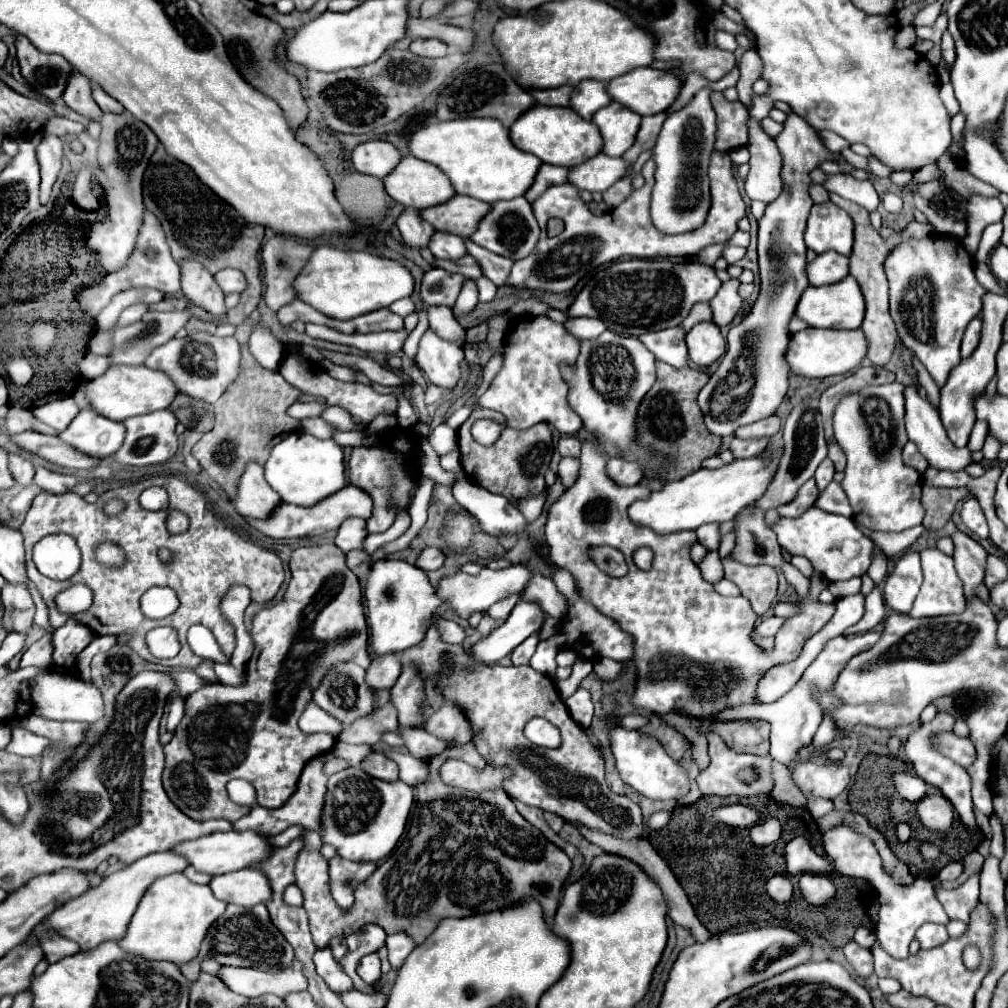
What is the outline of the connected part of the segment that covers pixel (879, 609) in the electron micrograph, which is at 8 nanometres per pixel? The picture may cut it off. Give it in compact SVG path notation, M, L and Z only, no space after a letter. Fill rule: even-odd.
M875 585L873 591L867 595L865 599L865 615L859 623L855 623L853 627L849 627L845 633L851 635L851 633L865 633L865 631L871 631L875 629L883 619L885 619L885 603L883 603L883 595L879 591L879 587Z

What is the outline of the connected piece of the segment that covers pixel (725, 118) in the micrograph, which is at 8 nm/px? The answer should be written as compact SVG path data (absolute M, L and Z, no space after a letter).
M713 93L711 95L713 109L717 113L717 141L715 141L715 151L729 151L747 145L749 141L749 127L747 119L749 113L743 103L739 101L727 101L723 93Z

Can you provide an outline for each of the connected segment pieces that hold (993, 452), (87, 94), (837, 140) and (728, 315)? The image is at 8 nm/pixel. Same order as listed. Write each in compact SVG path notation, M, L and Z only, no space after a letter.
M989 435L989 437L985 439L985 445L983 445L983 455L985 455L985 459L987 459L987 461L997 459L997 451L999 451L999 447L1001 447L1001 443L999 443L993 435Z
M75 71L75 75L69 77L67 89L63 93L63 101L73 111L77 111L79 115L83 115L89 121L99 121L99 115L103 115L103 111L99 109L99 105L91 97L91 83L89 83L89 79L83 77L77 71Z
M819 131L817 135L823 141L823 145L833 153L839 153L843 147L849 147L849 143L843 137L839 137L837 133L833 133L833 131Z
M731 279L727 283L721 285L721 289L717 291L717 295L709 301L711 311L713 311L713 323L717 323L719 327L725 327L733 321L733 317L737 315L737 311L741 309L743 299L737 293L739 281Z

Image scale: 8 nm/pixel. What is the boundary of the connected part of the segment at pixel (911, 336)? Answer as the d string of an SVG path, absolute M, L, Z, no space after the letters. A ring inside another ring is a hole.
M935 233L895 247L885 259L885 273L889 279L891 317L899 339L927 367L937 387L943 387L951 369L961 363L959 347L965 327L981 313L985 289L975 279L973 257L969 257L961 239Z

